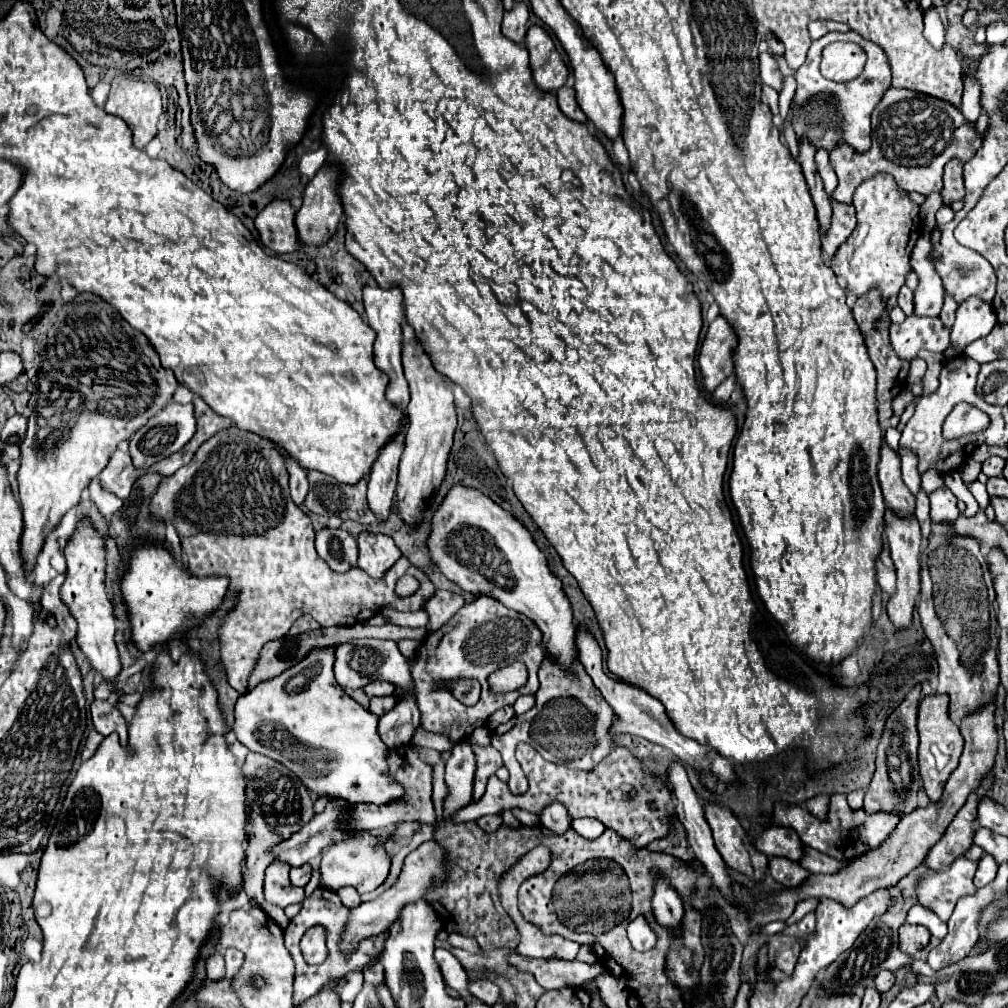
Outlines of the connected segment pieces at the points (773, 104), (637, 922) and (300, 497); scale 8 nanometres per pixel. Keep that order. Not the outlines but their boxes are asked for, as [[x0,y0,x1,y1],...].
[[762,85,778,115],[628,915,656,949],[266,439,308,505]]

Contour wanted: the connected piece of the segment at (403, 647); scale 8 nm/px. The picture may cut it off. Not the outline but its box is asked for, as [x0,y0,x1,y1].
[398,639,420,657]

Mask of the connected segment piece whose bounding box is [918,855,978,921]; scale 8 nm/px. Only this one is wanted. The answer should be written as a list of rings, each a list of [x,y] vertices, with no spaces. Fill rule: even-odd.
[[[960,855],[948,867],[922,877],[918,885],[918,901],[920,905],[934,911],[942,921],[948,921],[956,901],[966,895],[974,895],[976,887],[972,883],[978,861],[970,861]]]

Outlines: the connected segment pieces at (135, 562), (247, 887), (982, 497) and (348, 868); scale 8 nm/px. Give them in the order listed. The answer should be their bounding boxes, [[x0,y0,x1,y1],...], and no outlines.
[[122,547,228,651],[242,753,314,905],[967,480,990,509],[320,833,390,893]]

